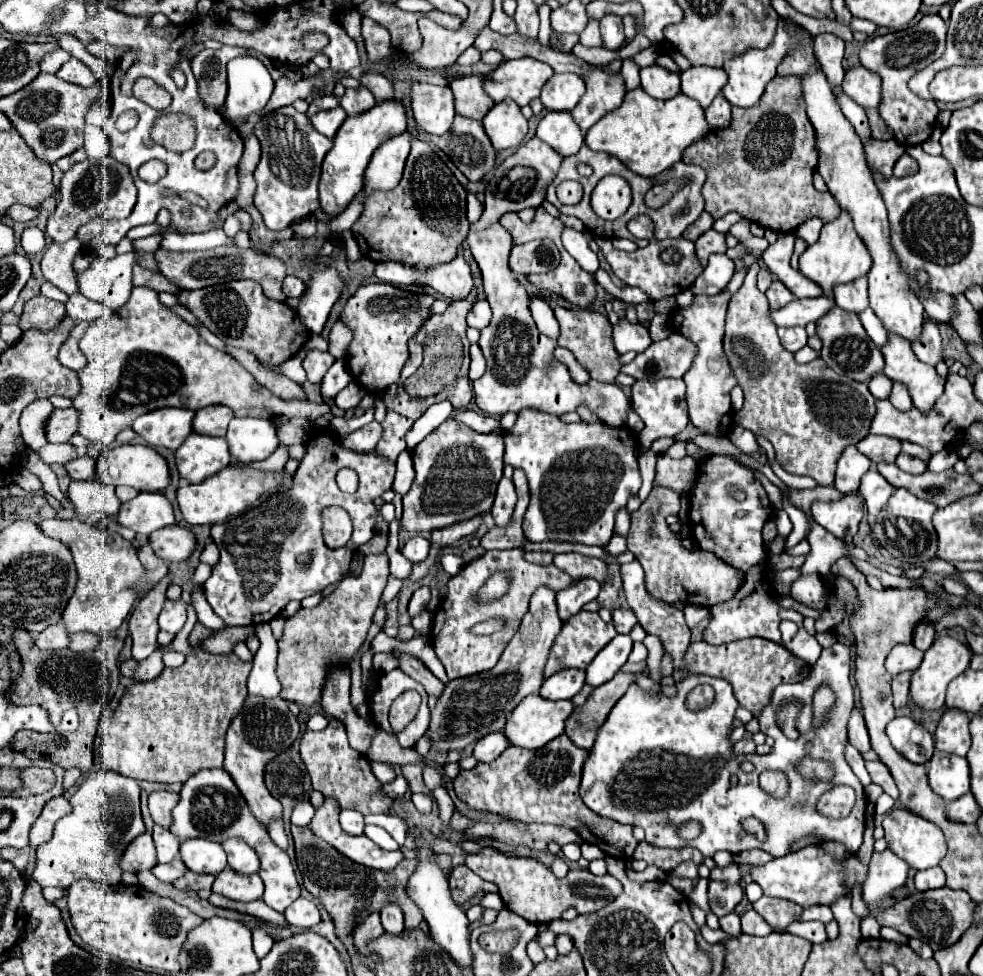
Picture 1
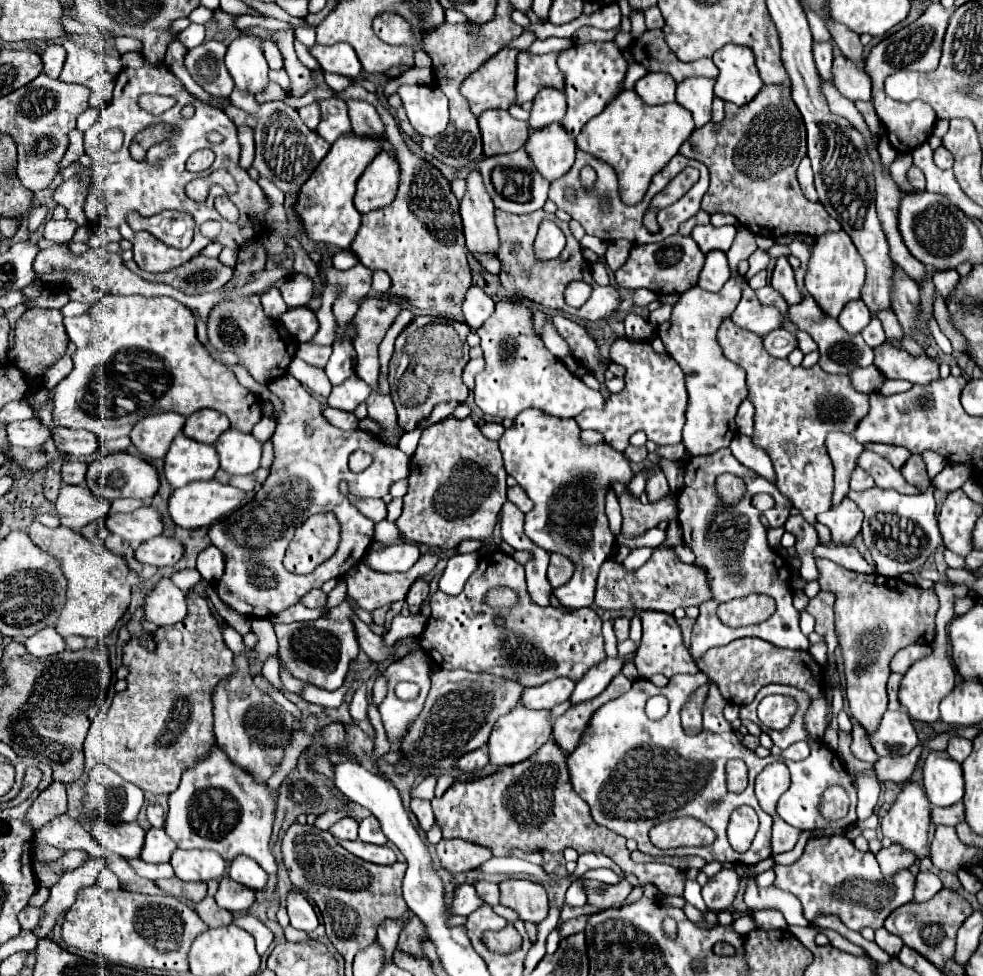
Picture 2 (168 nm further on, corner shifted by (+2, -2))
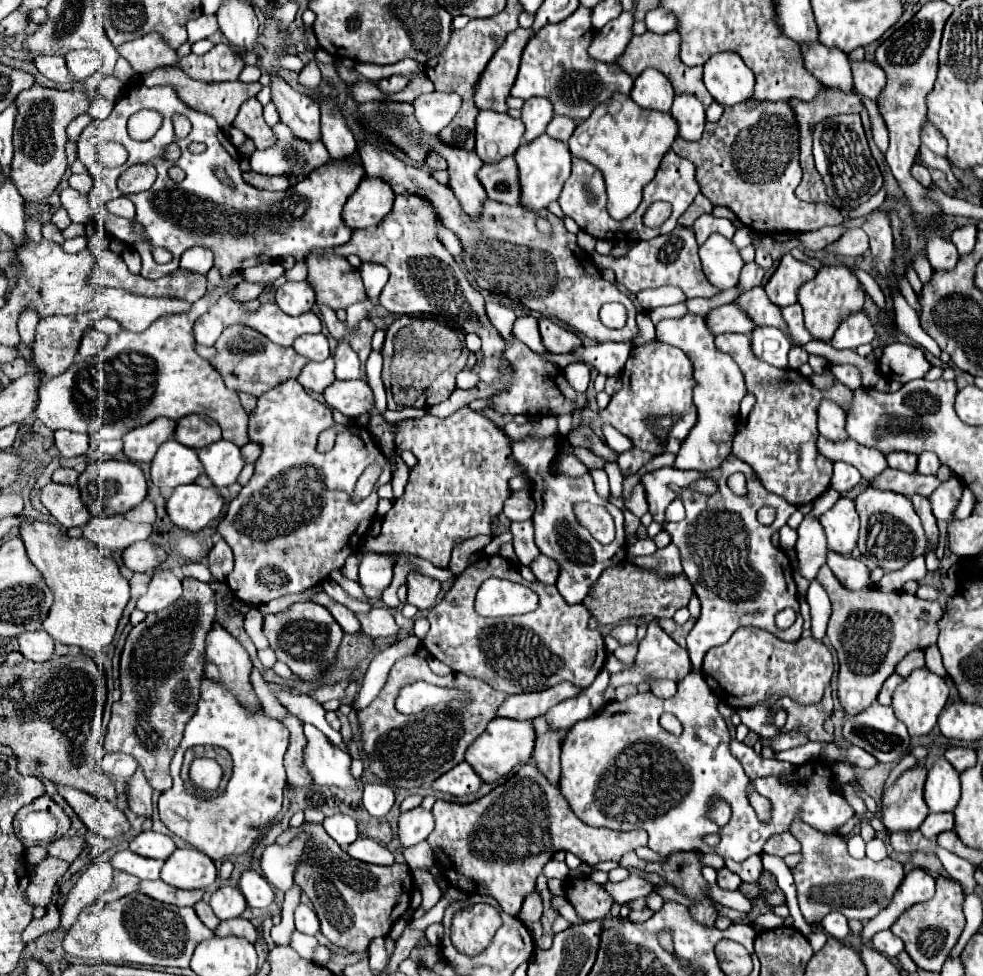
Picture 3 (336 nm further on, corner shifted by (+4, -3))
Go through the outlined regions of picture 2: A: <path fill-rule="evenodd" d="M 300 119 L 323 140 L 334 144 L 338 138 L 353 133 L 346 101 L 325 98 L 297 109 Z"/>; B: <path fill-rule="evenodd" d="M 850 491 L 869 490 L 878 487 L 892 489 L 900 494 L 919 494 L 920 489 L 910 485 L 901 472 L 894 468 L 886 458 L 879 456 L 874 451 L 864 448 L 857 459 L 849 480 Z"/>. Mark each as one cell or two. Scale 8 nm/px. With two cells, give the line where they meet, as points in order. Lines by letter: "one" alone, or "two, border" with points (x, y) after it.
A: two, border (317, 102), (320, 119), (315, 130)
B: two, border (857, 466), (861, 467), (873, 479), (876, 486)

